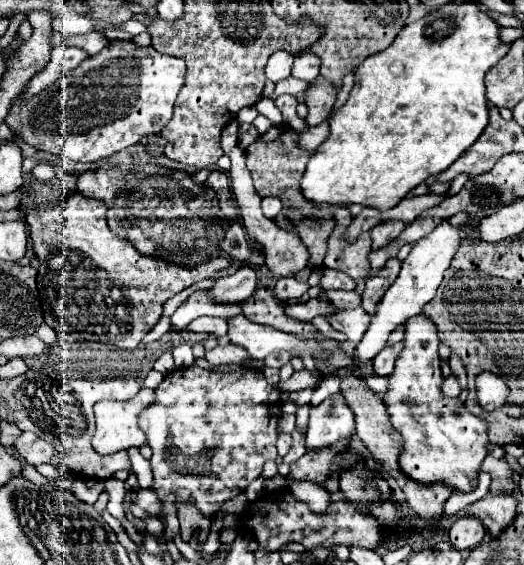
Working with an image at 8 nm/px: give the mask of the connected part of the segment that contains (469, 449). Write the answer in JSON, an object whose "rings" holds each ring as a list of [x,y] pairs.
{"rings":[[[420,315],[404,325],[404,351],[388,377],[388,389],[382,397],[392,427],[402,435],[400,471],[422,485],[442,483],[458,493],[470,493],[478,485],[478,473],[488,455],[488,421],[466,411],[460,399],[446,397],[440,391],[442,371],[438,359],[436,325]]]}

